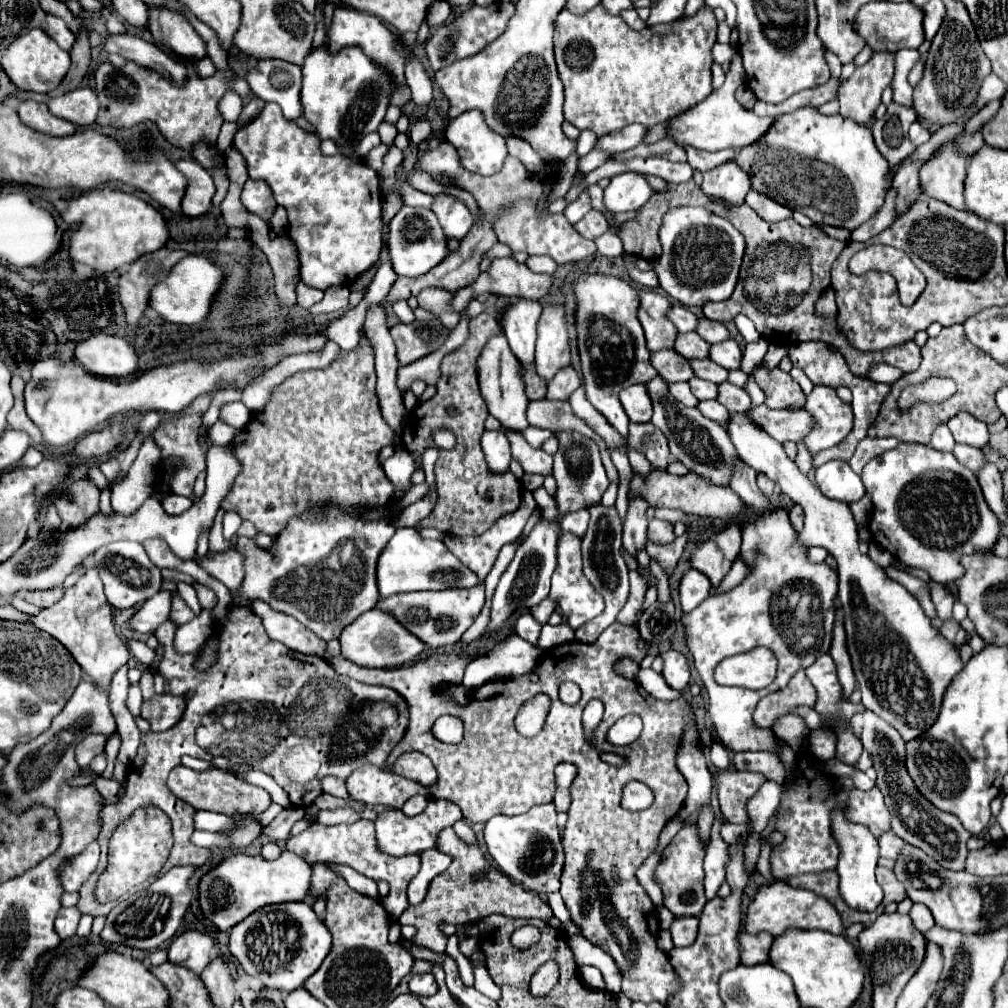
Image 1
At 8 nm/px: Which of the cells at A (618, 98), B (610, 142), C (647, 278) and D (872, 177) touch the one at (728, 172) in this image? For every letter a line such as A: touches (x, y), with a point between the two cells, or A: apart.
A: apart
B: apart
C: apart
D: touches (744, 172)

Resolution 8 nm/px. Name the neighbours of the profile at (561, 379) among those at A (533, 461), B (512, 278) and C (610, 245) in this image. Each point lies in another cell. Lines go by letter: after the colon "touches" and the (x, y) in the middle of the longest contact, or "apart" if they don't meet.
A: apart
B: apart
C: apart

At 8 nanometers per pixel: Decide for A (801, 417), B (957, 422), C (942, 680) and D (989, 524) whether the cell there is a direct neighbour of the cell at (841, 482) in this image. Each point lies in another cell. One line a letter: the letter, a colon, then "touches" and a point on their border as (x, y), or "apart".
A: apart
B: apart
C: touches (826, 495)
D: touches (863, 483)

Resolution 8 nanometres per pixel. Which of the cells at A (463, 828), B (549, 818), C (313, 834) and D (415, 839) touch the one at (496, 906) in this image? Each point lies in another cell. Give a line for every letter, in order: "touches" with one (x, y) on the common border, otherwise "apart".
A: touches (460, 838)
B: touches (517, 882)
C: touches (401, 912)
D: touches (438, 833)

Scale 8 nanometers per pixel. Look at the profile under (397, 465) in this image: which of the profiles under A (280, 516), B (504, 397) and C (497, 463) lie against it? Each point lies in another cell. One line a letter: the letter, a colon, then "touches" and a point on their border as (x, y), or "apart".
A: touches (388, 480)
B: apart
C: apart

